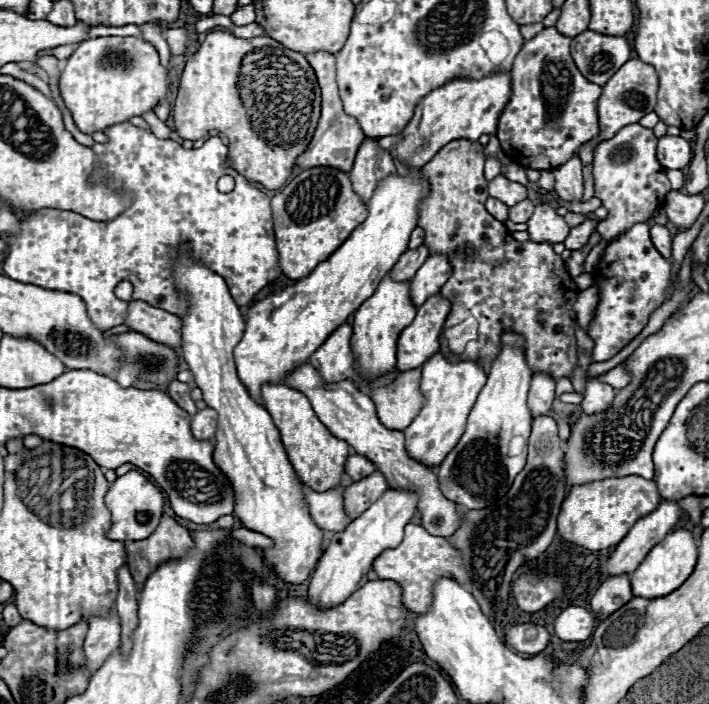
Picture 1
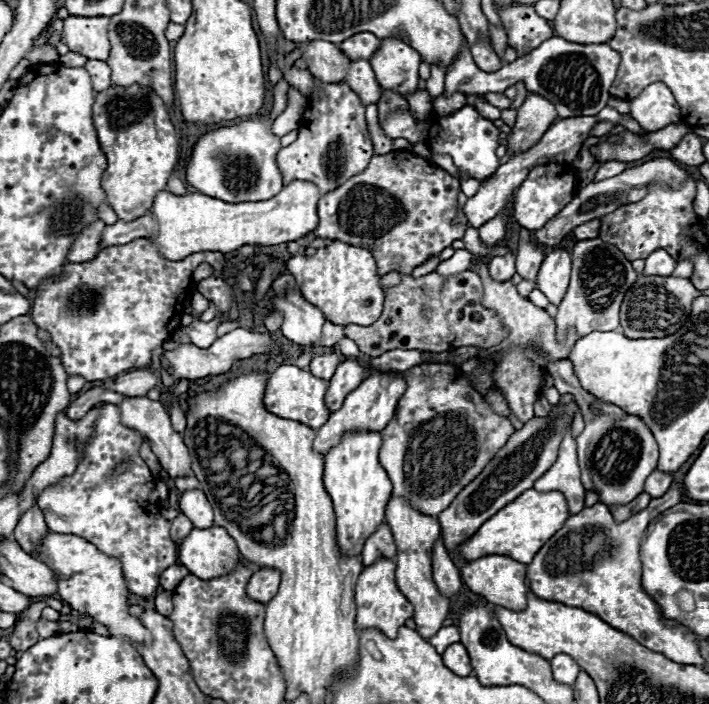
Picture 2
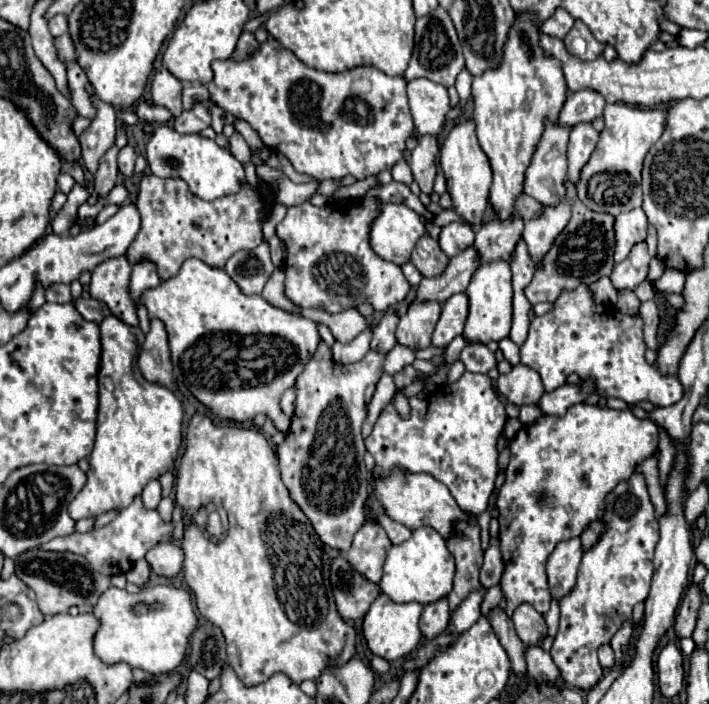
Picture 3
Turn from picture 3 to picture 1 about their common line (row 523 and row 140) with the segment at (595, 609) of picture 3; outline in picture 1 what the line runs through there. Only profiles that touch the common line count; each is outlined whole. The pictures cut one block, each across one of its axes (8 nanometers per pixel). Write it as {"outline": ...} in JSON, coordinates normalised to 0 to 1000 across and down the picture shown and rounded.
{"outline":[[[903,176],[880,179],[866,196],[852,199],[838,213],[838,278],[849,284],[849,293],[858,298],[858,310],[843,318],[843,332],[849,335],[846,344],[832,355],[824,384],[838,386],[855,349],[866,344],[874,332],[880,332],[889,321],[914,315],[920,304],[937,290],[939,276],[948,270],[939,253],[939,241],[925,227],[925,205],[928,196],[920,190],[917,182]]]}

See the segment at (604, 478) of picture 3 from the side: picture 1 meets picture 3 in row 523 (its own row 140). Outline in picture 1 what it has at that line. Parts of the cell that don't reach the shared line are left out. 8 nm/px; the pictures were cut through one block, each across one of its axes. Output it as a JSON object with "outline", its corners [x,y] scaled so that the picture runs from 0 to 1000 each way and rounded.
{"outline":[[[767,40],[750,57],[742,57],[731,74],[722,97],[722,136],[702,173],[702,199],[725,233],[745,236],[750,241],[784,241],[818,216],[818,207],[846,190],[843,182],[843,139],[849,125],[829,116],[812,97],[804,80],[807,54],[793,51],[784,40]]]}

